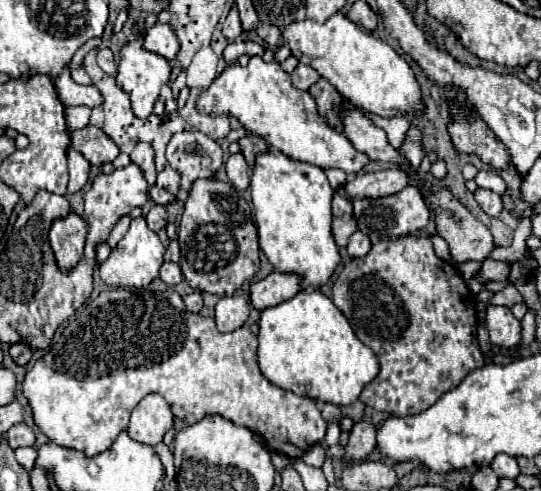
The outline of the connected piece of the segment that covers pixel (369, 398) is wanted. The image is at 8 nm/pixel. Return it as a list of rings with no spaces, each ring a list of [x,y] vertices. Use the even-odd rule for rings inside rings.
[[[405,235],[405,237],[399,237],[399,239],[385,239],[385,241],[375,243],[365,257],[351,259],[343,267],[343,271],[339,273],[339,277],[333,285],[333,297],[331,299],[333,299],[335,307],[349,319],[355,335],[367,347],[371,347],[375,351],[377,359],[379,359],[379,365],[381,365],[379,375],[363,389],[363,393],[359,397],[365,405],[369,405],[377,411],[387,411],[391,415],[417,415],[417,413],[425,411],[425,407],[431,407],[433,403],[437,403],[437,399],[441,399],[441,395],[445,395],[445,391],[451,391],[453,387],[457,387],[457,383],[461,383],[461,379],[465,379],[465,375],[469,375],[469,371],[475,371],[477,367],[485,365],[483,353],[481,353],[479,343],[477,343],[477,299],[471,293],[471,289],[467,289],[467,283],[463,281],[463,277],[459,275],[455,265],[451,265],[449,261],[443,261],[443,259],[439,259],[439,263],[437,263],[437,255],[433,251],[433,243],[431,243],[429,237]]]

